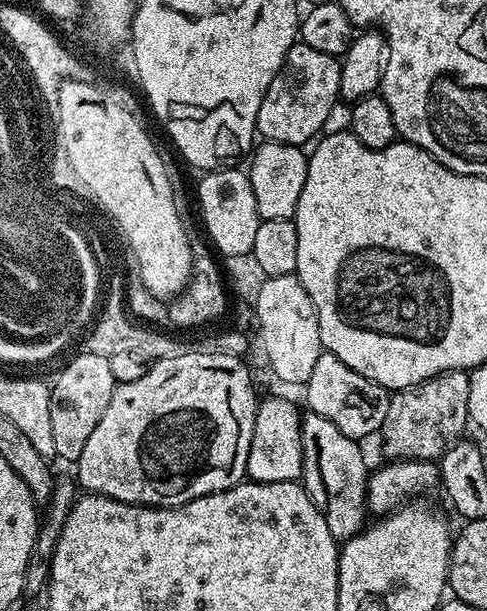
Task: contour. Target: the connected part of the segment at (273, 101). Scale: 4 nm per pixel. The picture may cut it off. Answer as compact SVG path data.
M296 42L289 50L281 70L277 70L261 102L261 110L257 110L255 127L258 135L264 141L276 140L282 144L300 146L306 145L306 140L314 141L328 127L327 119L335 104L340 103L340 82L341 70L336 57L321 54L321 50L313 50L313 46Z

